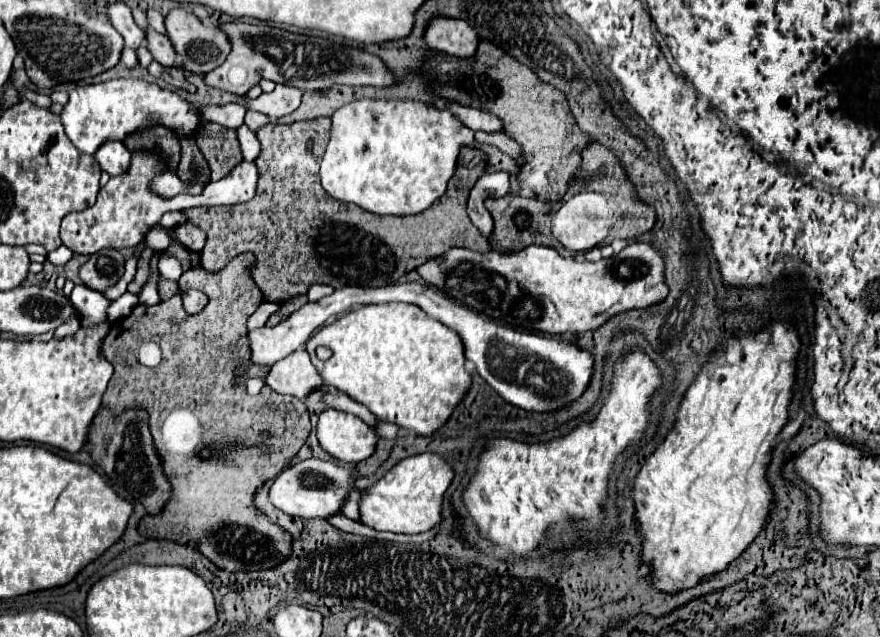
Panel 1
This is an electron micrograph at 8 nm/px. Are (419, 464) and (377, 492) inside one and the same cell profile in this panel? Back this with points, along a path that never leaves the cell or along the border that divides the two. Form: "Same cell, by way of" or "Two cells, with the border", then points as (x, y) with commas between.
Same cell, by way of (397, 491)

